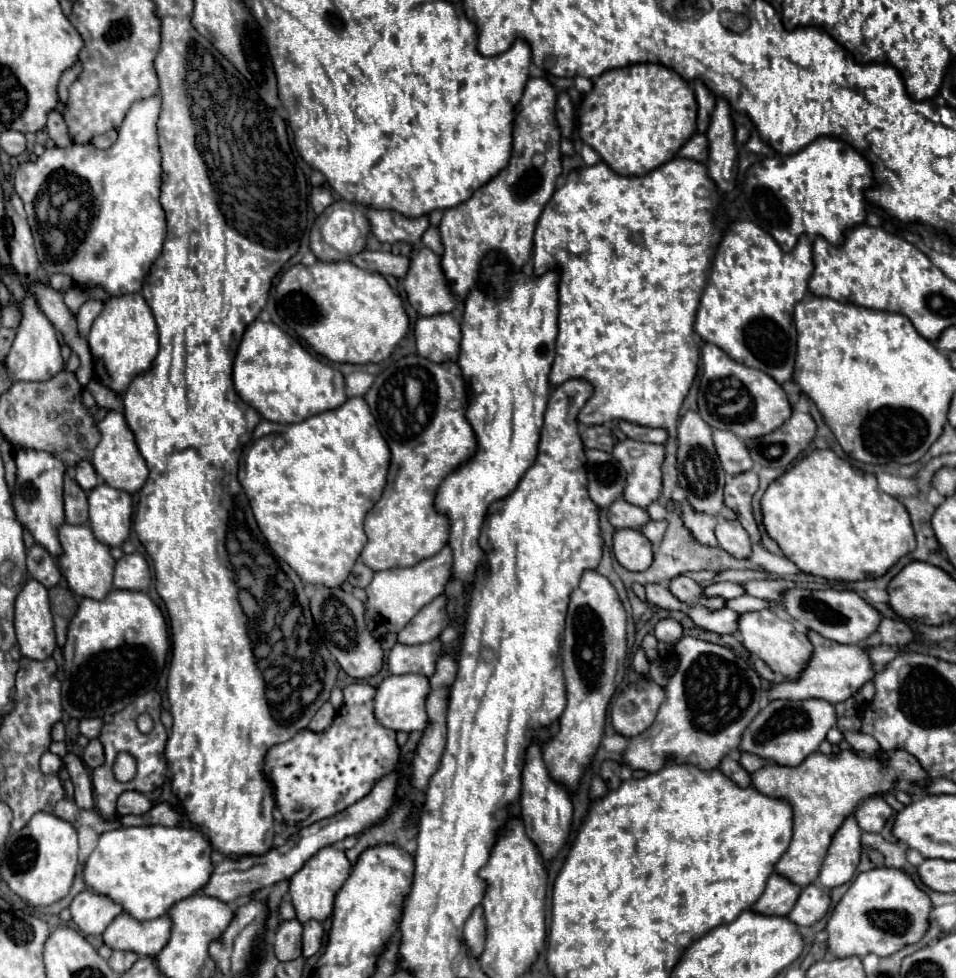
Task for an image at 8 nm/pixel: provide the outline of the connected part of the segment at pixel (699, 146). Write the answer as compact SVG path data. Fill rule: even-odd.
M695 133L677 153L683 159L691 159L697 163L705 163L707 161L707 137Z

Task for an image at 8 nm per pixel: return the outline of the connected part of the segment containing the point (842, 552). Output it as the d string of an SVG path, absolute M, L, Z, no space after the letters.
M815 449L807 453L789 471L777 477L761 497L761 511L767 535L777 541L785 557L803 573L825 579L859 581L881 577L899 561L899 557L911 553L911 547L915 547L915 533L907 509L877 487L875 475L859 471L849 461L839 459L831 449Z

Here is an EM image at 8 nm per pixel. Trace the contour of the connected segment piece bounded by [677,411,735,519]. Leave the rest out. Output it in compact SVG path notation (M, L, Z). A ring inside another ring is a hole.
M687 411L679 421L679 451L677 451L677 467L679 467L679 485L683 485L687 493L687 501L697 513L709 513L723 519L735 519L731 511L727 511L723 503L723 487L725 487L725 471L719 463L715 445L711 441L711 427L699 419L697 411Z

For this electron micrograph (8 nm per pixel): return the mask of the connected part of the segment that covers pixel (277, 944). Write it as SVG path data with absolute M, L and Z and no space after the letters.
M297 919L283 921L273 935L273 949L279 961L293 961L301 957L301 923Z

